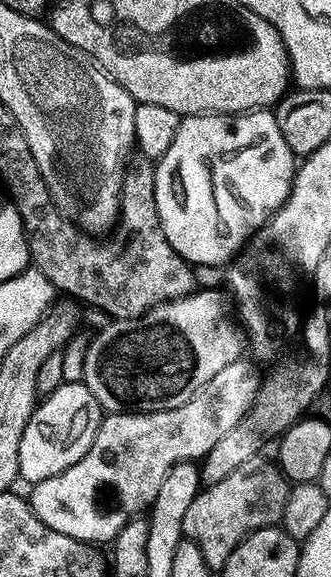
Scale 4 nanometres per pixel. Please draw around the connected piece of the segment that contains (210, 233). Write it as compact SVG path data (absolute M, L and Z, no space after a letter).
M243 111L233 115L221 115L210 113L207 117L204 115L183 116L178 122L176 139L172 139L172 147L163 157L157 158L154 174L156 175L156 211L160 215L160 223L168 243L181 255L182 260L191 266L198 265L216 265L222 267L231 260L247 244L255 232L279 208L290 198L290 189L294 186L294 175L296 172L296 154L284 143L284 135L278 126L278 120L275 119L273 112L270 111Z

